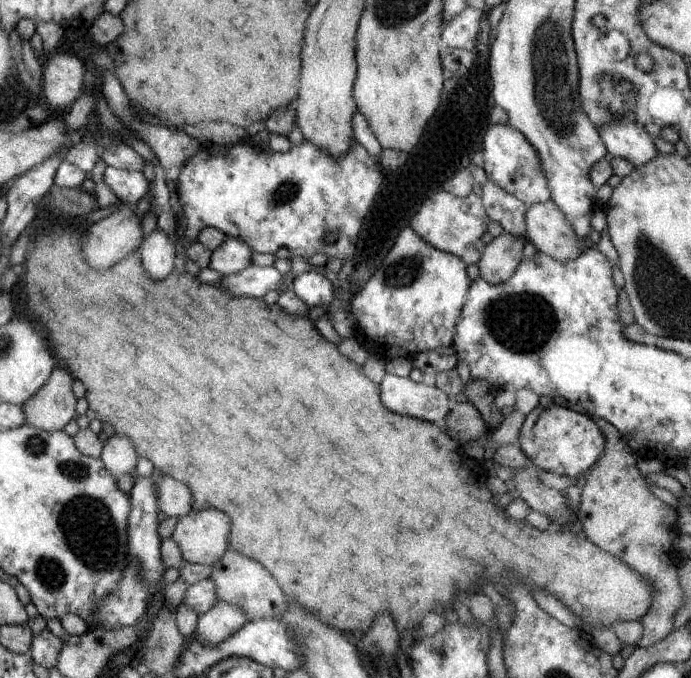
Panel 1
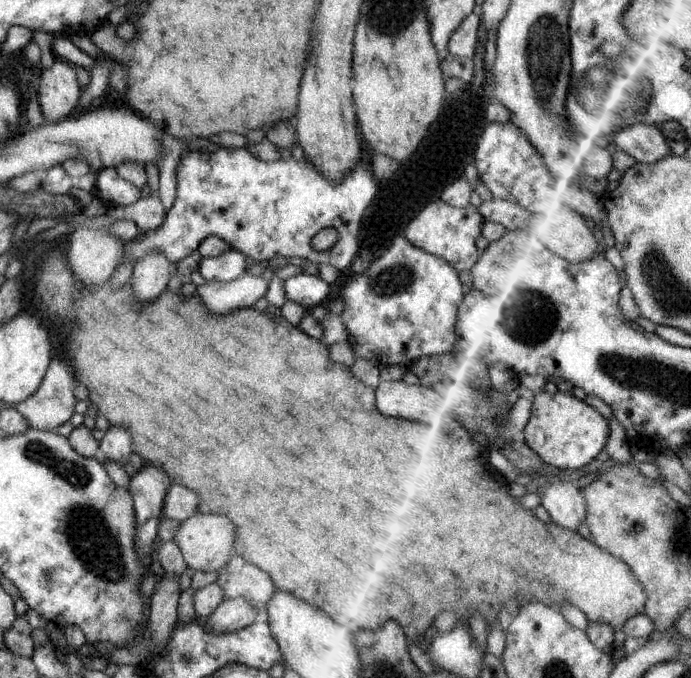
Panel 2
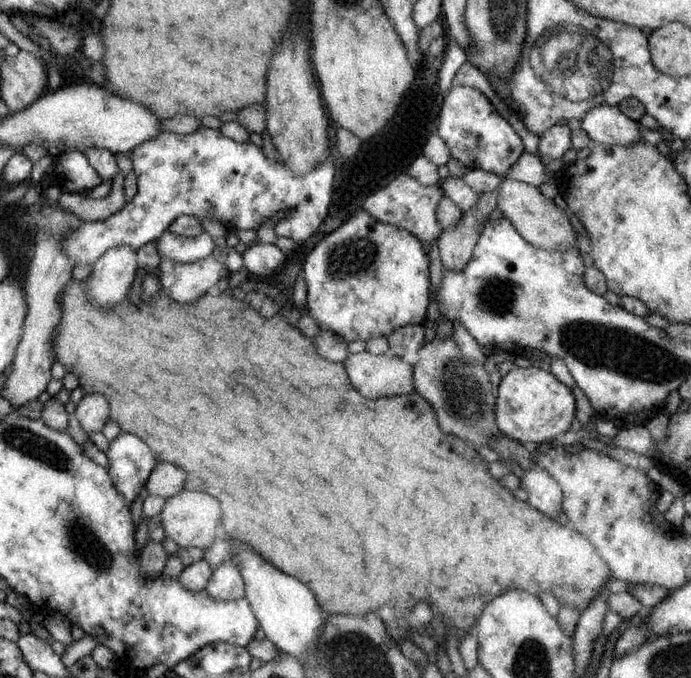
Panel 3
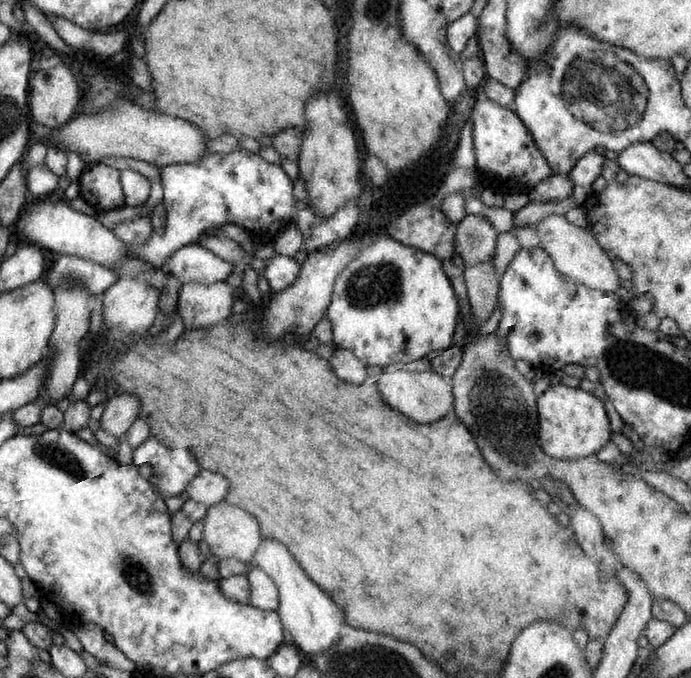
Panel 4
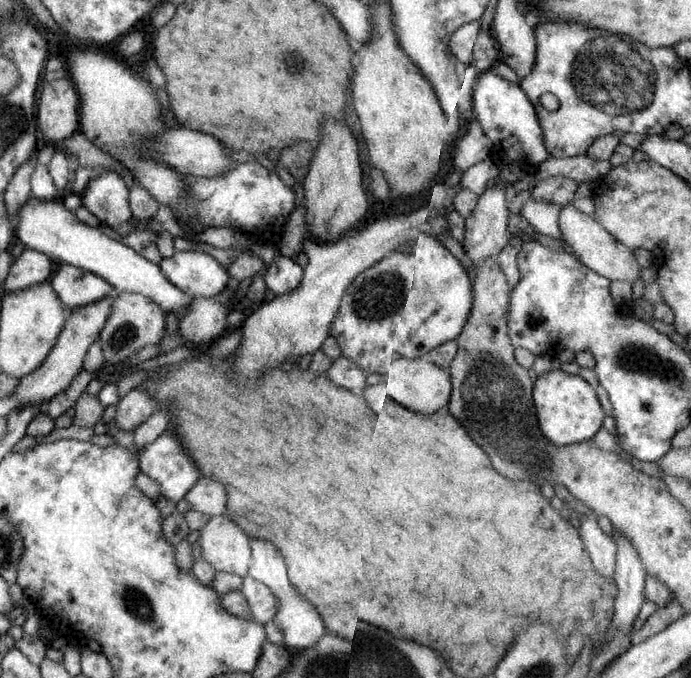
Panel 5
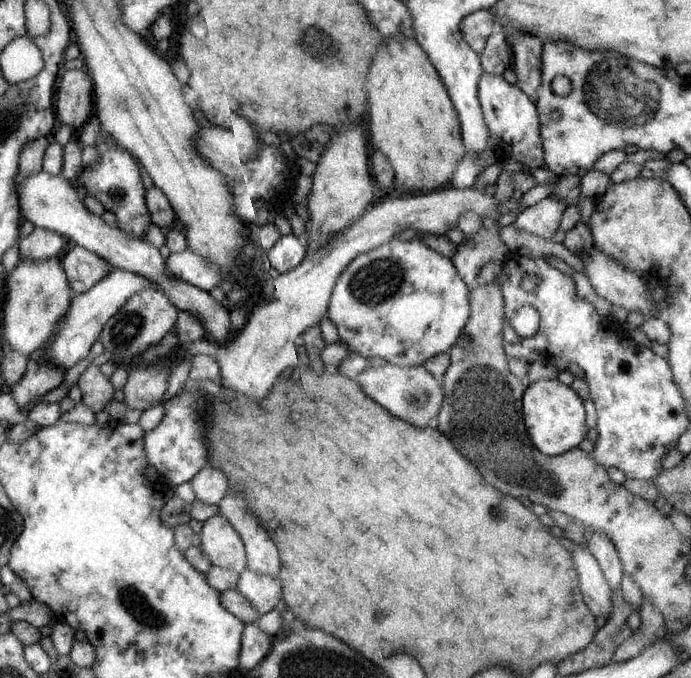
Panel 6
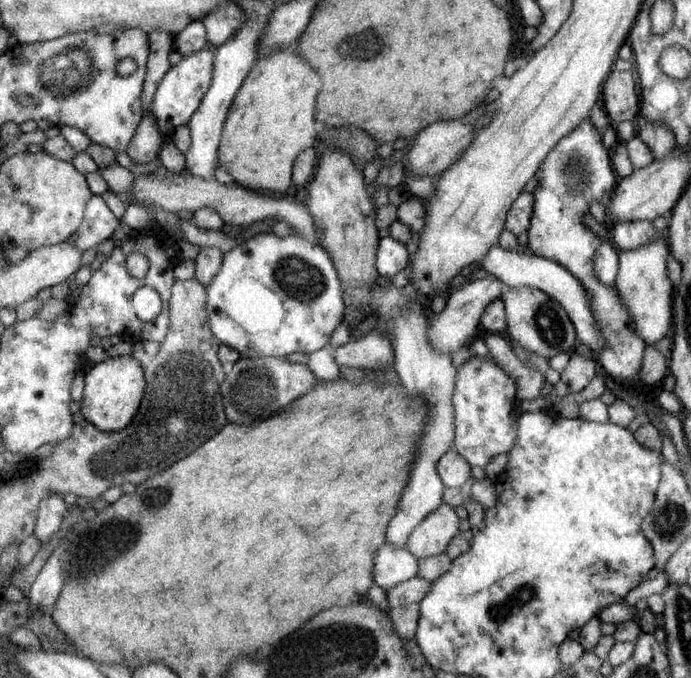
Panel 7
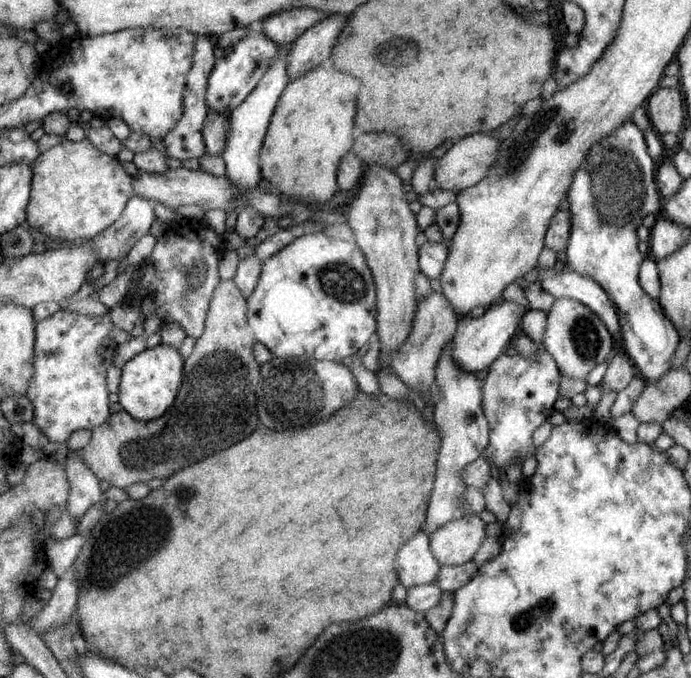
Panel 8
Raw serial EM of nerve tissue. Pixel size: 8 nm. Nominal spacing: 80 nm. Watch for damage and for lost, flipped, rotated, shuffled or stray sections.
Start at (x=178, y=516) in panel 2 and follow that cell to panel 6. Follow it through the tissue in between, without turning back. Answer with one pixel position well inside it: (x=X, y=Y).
(x=211, y=486)

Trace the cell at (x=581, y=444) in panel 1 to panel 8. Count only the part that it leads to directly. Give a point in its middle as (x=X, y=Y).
(x=148, y=382)

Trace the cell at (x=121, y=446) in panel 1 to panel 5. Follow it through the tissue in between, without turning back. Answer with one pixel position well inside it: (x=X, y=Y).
(x=138, y=406)

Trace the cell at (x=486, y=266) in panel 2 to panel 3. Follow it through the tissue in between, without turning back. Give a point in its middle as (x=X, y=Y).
(x=456, y=247)

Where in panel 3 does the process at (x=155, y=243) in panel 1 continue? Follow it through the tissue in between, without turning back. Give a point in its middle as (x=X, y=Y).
(x=111, y=277)

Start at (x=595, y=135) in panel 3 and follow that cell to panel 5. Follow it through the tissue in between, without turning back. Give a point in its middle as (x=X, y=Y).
(x=676, y=156)

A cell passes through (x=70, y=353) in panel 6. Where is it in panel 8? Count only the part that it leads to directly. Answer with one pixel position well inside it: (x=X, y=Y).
(x=569, y=285)

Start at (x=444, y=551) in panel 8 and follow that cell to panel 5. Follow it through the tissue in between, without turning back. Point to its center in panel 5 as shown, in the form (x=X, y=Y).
(x=228, y=549)

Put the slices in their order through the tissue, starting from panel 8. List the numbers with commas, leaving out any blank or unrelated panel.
8, 7, 6, 5, 4, 3, 2, 1

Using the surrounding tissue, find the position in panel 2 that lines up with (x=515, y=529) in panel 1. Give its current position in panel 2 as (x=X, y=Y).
(x=518, y=523)

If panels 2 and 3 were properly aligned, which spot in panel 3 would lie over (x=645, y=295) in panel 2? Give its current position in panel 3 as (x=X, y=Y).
(x=608, y=272)

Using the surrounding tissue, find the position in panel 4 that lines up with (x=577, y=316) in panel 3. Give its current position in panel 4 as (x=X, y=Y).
(x=616, y=342)

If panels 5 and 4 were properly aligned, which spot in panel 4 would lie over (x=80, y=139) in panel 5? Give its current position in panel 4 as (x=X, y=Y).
(x=75, y=130)

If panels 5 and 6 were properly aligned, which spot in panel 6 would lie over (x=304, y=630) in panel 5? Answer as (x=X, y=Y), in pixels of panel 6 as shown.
(x=292, y=629)

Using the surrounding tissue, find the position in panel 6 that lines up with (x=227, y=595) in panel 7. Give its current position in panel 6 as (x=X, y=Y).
(x=424, y=604)

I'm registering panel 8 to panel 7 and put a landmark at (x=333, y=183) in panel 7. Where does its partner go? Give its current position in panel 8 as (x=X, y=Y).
(x=376, y=187)

